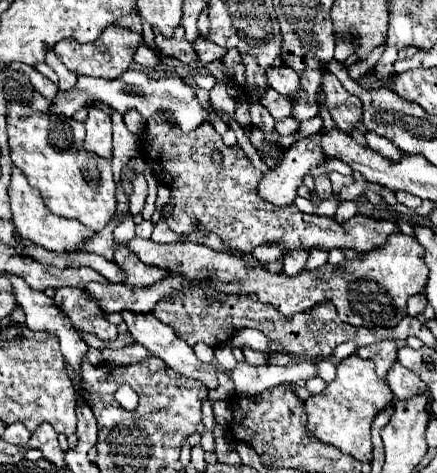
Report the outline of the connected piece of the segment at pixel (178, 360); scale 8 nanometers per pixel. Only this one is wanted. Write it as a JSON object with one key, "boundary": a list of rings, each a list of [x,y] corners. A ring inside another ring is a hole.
{"boundary":[[[124,310],[122,312],[122,318],[128,326],[128,332],[132,334],[132,338],[142,344],[152,356],[158,356],[160,360],[168,362],[168,366],[176,372],[180,372],[182,376],[186,378],[192,378],[201,381],[209,390],[214,389],[218,386],[216,368],[212,364],[202,364],[198,362],[194,350],[180,338],[176,338],[176,334],[172,334],[172,328],[162,324],[158,318],[154,318],[154,314],[136,314],[136,312],[128,312]]]}

